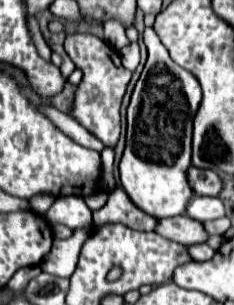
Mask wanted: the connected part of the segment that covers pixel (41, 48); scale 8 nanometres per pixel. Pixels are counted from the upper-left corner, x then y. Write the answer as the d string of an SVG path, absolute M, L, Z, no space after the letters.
M32 16L28 18L28 26L32 28L32 36L34 36L34 42L36 42L36 46L38 46L38 54L44 56L44 60L50 60L52 50L50 50L50 46L44 42L44 38L42 38L42 34L40 34L40 30L38 30L38 24L36 24L36 20L34 20Z

